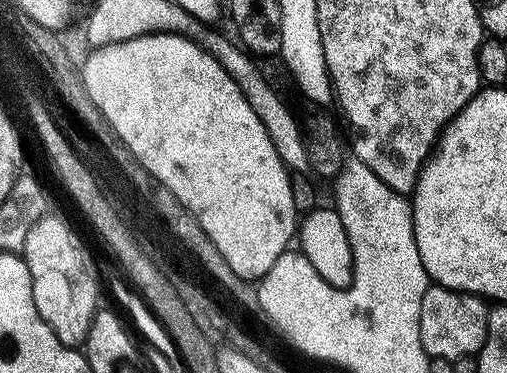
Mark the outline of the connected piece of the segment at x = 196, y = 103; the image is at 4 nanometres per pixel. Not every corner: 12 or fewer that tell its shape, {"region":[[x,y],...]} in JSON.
{"region":[[205,47],[92,51],[93,102],[250,282],[292,173]]}

